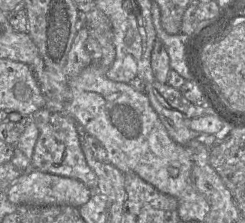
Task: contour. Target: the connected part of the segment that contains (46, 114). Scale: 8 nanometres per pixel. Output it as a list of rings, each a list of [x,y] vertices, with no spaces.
[[[47,108],[36,111],[30,117],[39,131],[32,156],[34,170],[73,178],[81,181],[91,190],[96,190],[97,177],[85,160],[81,148],[82,132],[73,118]]]

